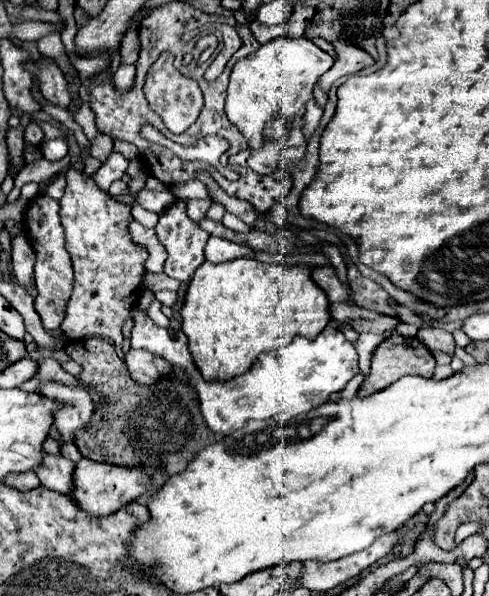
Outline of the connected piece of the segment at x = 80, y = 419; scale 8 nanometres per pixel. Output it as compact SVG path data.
M48 383L40 387L42 395L54 397L58 401L66 401L62 411L56 413L56 429L60 431L62 439L66 443L74 443L74 435L88 427L92 415L94 415L94 403L90 395L82 389L72 389L60 383Z

